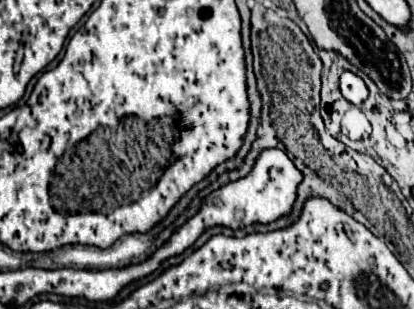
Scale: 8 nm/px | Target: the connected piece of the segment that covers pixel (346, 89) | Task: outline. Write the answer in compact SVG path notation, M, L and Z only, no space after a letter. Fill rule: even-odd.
M346 71L346 73L340 75L340 91L350 101L354 101L358 97L368 97L368 89L366 89L364 81L358 75L350 73L350 71Z

